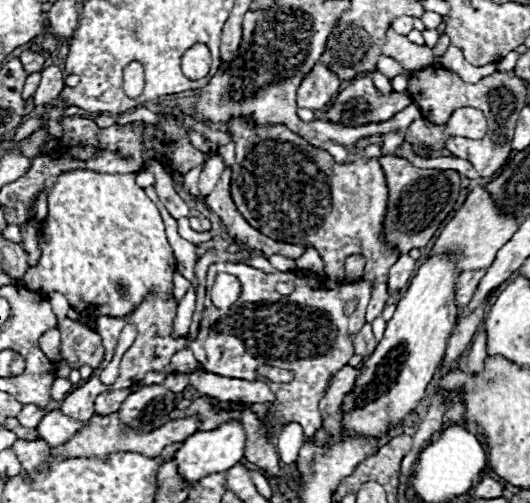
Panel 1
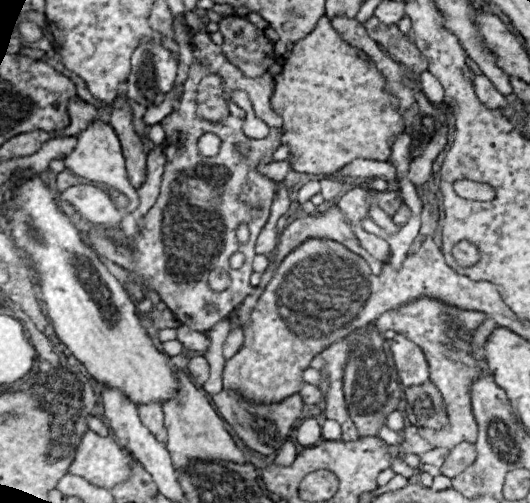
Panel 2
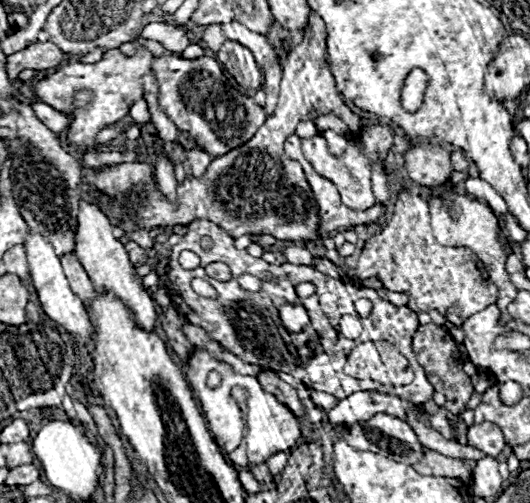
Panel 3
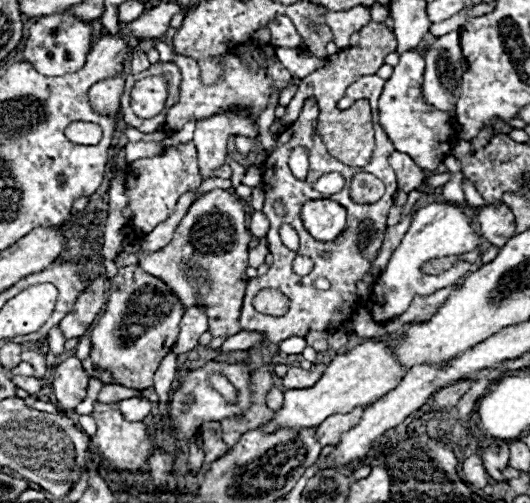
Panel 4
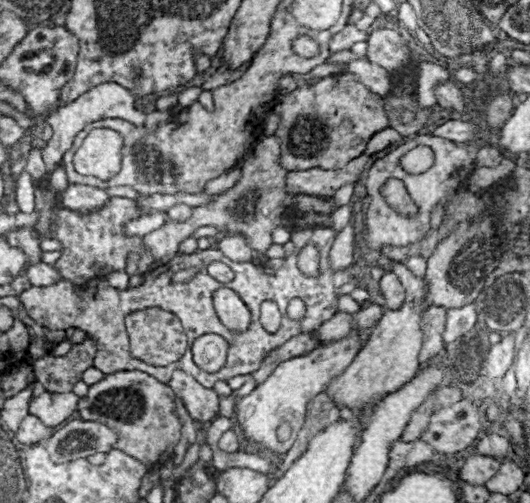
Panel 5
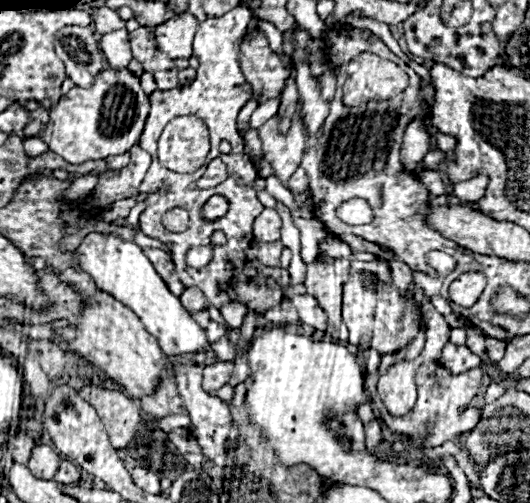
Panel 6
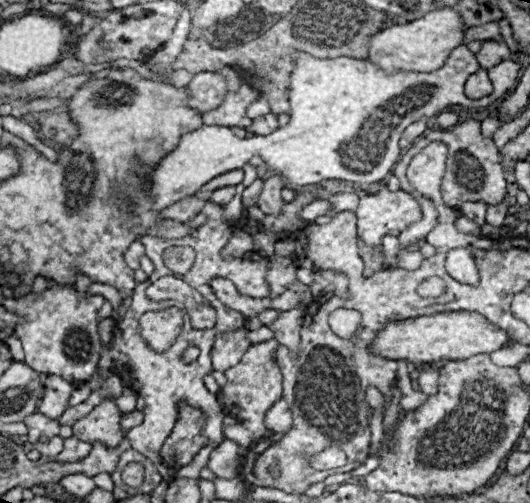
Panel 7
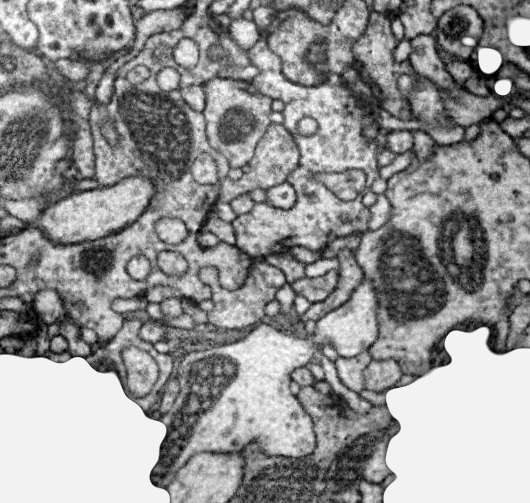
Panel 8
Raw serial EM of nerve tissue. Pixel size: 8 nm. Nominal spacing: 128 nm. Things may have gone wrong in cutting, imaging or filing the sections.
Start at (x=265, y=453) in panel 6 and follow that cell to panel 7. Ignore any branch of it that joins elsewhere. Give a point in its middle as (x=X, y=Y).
(x=334, y=23)

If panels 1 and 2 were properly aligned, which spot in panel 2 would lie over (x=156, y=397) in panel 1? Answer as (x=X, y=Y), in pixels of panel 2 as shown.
(x=165, y=105)

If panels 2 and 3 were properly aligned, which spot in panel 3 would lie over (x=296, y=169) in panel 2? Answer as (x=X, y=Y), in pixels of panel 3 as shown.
(x=357, y=270)

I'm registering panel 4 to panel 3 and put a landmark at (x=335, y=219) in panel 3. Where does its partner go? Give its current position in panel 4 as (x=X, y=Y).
(x=216, y=189)

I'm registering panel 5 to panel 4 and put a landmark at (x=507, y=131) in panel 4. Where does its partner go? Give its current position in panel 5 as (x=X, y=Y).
(x=161, y=501)

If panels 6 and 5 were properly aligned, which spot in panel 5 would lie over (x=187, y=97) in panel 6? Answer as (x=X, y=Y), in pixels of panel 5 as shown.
(x=111, y=336)

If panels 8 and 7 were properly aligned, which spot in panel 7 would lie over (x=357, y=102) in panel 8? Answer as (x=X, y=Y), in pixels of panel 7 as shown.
(x=130, y=364)

